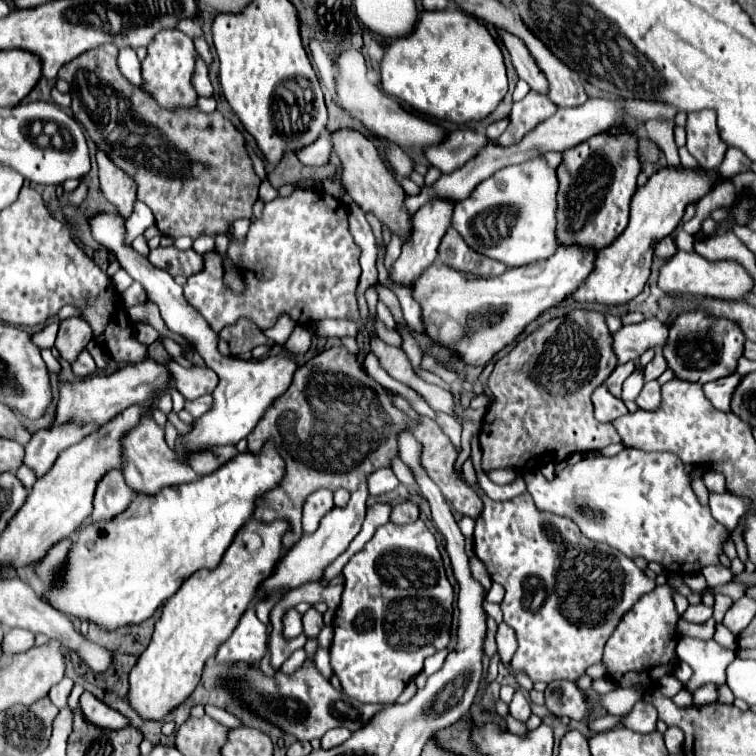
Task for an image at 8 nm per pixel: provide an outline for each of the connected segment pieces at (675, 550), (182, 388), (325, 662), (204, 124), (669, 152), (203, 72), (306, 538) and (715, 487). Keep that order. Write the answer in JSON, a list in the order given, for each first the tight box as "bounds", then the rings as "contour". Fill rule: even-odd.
[{"bounds":[523,449,729,573],"contour":[[[623,449],[613,457],[595,457],[581,459],[575,465],[567,465],[563,471],[555,473],[549,481],[541,471],[525,471],[523,479],[527,481],[527,491],[533,495],[535,505],[541,511],[551,511],[561,517],[569,517],[577,523],[581,533],[597,543],[607,543],[609,547],[625,553],[627,557],[645,557],[663,565],[671,573],[699,573],[707,563],[717,563],[723,553],[723,543],[729,537],[729,531],[715,523],[711,511],[703,507],[693,493],[685,465],[677,455],[671,453],[647,453],[641,449]]]},{"bounds":[166,358,219,401],"contour":[[[171,358],[166,365],[174,376],[175,389],[185,397],[185,401],[195,401],[201,395],[213,393],[219,383],[219,377],[209,367],[181,367]]]},{"bounds":[315,647,331,679],"contour":[[[319,647],[317,649],[317,653],[315,653],[315,665],[317,665],[317,669],[329,679],[331,677],[331,665],[329,665],[329,649],[327,647]]]},{"bounds":[59,45,261,239],"contour":[[[115,45],[91,49],[67,63],[67,67],[61,67],[59,77],[69,81],[71,85],[73,117],[85,127],[95,145],[103,153],[107,153],[107,157],[119,169],[123,169],[131,179],[135,179],[139,201],[143,201],[153,211],[159,231],[171,239],[179,239],[183,235],[191,239],[197,239],[201,235],[217,237],[221,233],[229,233],[235,219],[249,219],[253,215],[253,203],[257,201],[257,189],[261,181],[253,171],[253,161],[245,149],[243,135],[219,111],[163,111],[155,103],[155,99],[151,99],[151,95],[131,85],[119,73],[117,53],[119,51]],[[145,163],[175,163],[175,175],[161,173]]]},{"bounds":[645,121,679,167],"contour":[[[647,121],[645,123],[645,133],[649,135],[649,139],[653,139],[665,153],[667,157],[667,165],[671,167],[679,167],[679,155],[677,155],[677,147],[673,141],[673,127],[675,123],[659,123],[659,121]]]},{"bounds":[193,57,213,97],"contour":[[[197,57],[197,73],[193,77],[193,85],[195,85],[195,89],[197,89],[197,93],[201,97],[203,95],[213,95],[213,87],[211,87],[211,81],[209,81],[209,73],[207,73],[207,67],[201,61],[201,57]]]},{"bounds":[257,481,369,597],"contour":[[[363,481],[357,491],[351,493],[351,499],[349,503],[345,505],[345,509],[339,509],[339,507],[333,507],[323,519],[321,519],[321,525],[315,533],[311,535],[303,535],[299,543],[295,543],[287,553],[285,557],[279,561],[275,573],[261,585],[259,589],[259,595],[257,597],[267,597],[271,591],[275,589],[293,589],[293,587],[299,587],[307,581],[315,581],[323,575],[323,569],[333,563],[351,543],[351,539],[361,531],[361,523],[365,519],[365,511],[367,511],[367,499],[369,499],[369,489],[367,489],[367,483]]]},{"bounds":[703,471,725,493],"contour":[[[707,471],[703,475],[703,483],[707,487],[709,493],[723,493],[725,491],[725,479],[721,473],[713,473],[713,471]]]}]

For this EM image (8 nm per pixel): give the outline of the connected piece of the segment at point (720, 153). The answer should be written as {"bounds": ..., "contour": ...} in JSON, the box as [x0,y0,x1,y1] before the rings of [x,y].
{"bounds":[687,111,727,169],"contour":[[[715,111],[689,113],[687,149],[703,169],[717,169],[725,157],[727,143],[719,137]]]}

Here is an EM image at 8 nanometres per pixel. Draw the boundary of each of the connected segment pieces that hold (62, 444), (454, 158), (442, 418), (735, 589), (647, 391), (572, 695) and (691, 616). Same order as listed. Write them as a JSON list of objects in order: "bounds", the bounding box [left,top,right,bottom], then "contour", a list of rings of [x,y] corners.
[{"bounds":[23,427,99,479],"contour":[[[57,427],[53,431],[37,431],[29,445],[25,447],[25,459],[23,463],[35,473],[37,479],[41,479],[55,463],[59,453],[67,449],[69,445],[77,443],[83,435],[89,435],[89,431],[95,431],[99,427]]]},{"bounds":[423,129,489,175],"contour":[[[455,129],[447,133],[441,143],[423,147],[423,155],[431,167],[447,175],[463,167],[471,157],[475,157],[475,151],[479,151],[479,147],[483,147],[483,143],[487,141],[489,139],[477,131]]]},{"bounds":[437,413,461,453],"contour":[[[437,413],[439,417],[437,417],[437,425],[443,429],[443,433],[451,439],[451,443],[453,443],[453,447],[457,447],[457,453],[461,453],[461,425],[453,419],[453,417],[449,417],[449,415],[445,415],[445,413]]]},{"bounds":[707,582,746,602],"contour":[[[731,582],[731,583],[722,585],[722,586],[708,587],[707,592],[709,594],[712,594],[713,596],[715,596],[716,594],[719,594],[719,593],[728,595],[735,602],[745,595],[746,587],[744,587],[740,584]]]},{"bounds":[635,385,661,409],"contour":[[[647,385],[643,387],[643,391],[639,393],[639,397],[635,399],[635,403],[641,407],[641,409],[657,409],[659,403],[661,403],[661,385]]]},{"bounds":[545,681,589,721],"contour":[[[573,681],[549,683],[545,691],[545,705],[549,713],[557,717],[569,717],[575,721],[583,721],[589,715],[589,703],[583,693],[577,689]]]},{"bounds":[683,603,711,623],"contour":[[[699,603],[699,605],[689,605],[689,609],[687,609],[685,615],[683,615],[683,619],[685,619],[685,621],[691,621],[691,623],[705,623],[709,617],[711,617],[711,609],[705,607],[703,603]]]}]

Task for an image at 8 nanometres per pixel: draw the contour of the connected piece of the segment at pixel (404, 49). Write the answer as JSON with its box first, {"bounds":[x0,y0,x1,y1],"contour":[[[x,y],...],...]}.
{"bounds":[381,11,507,125],"contour":[[[425,11],[415,31],[387,49],[381,63],[381,87],[429,117],[457,125],[481,121],[507,93],[503,53],[487,27],[465,11]]]}

